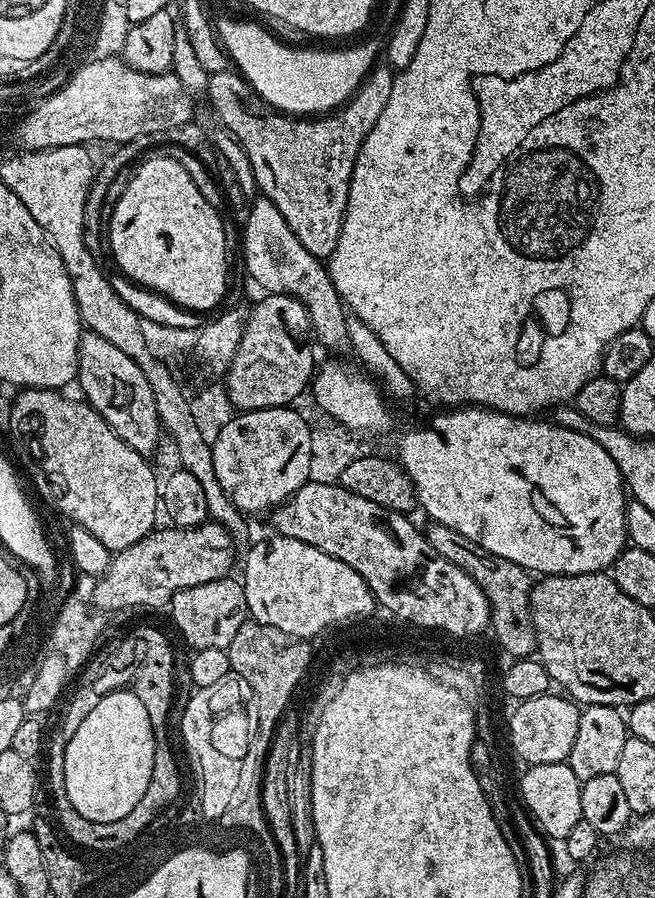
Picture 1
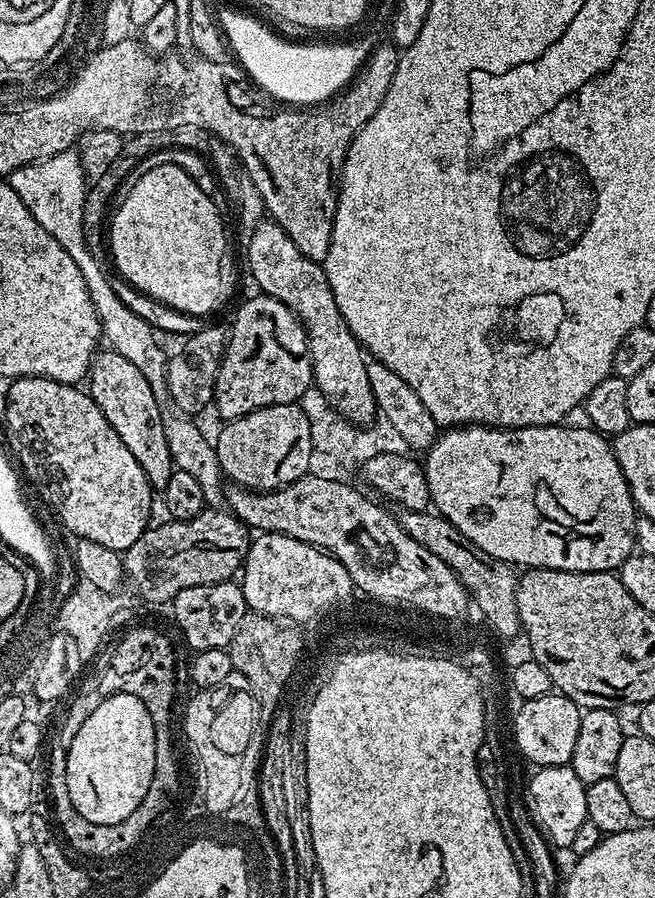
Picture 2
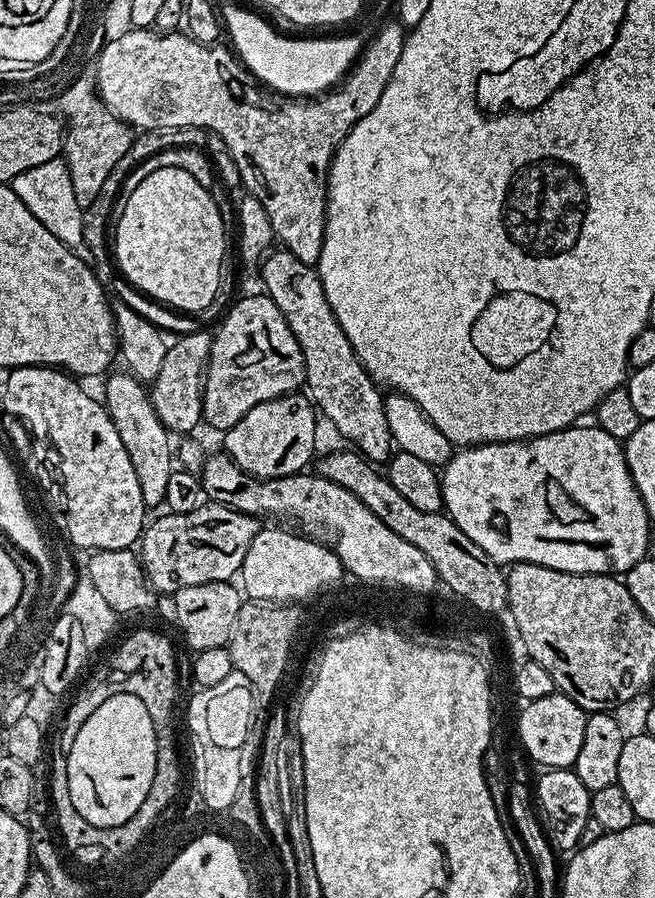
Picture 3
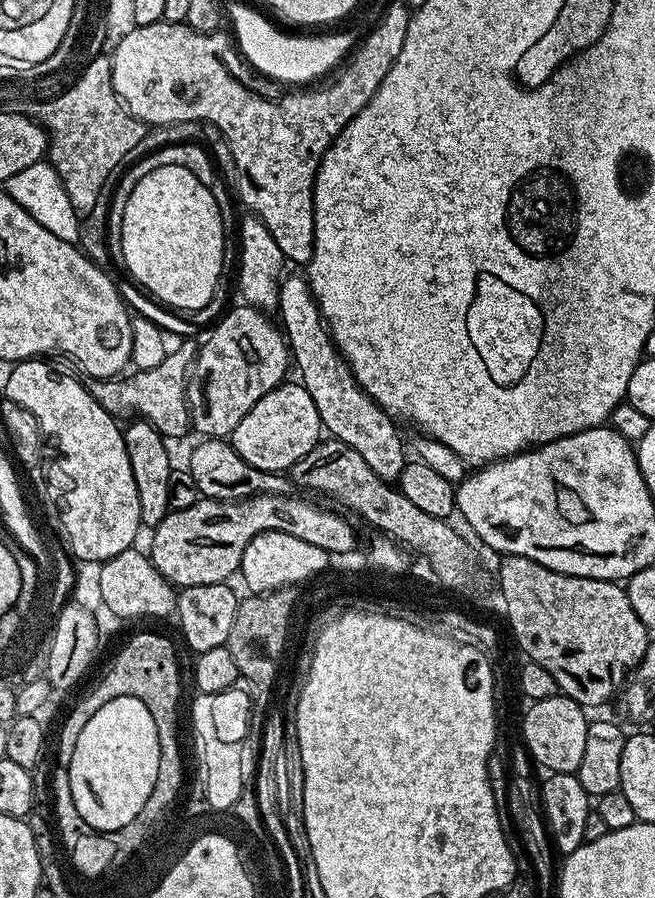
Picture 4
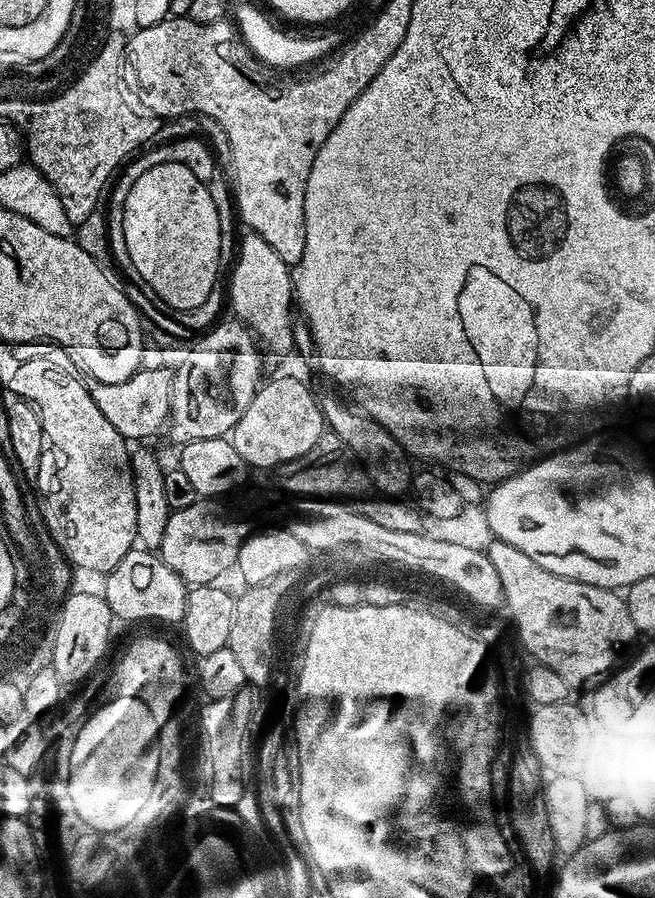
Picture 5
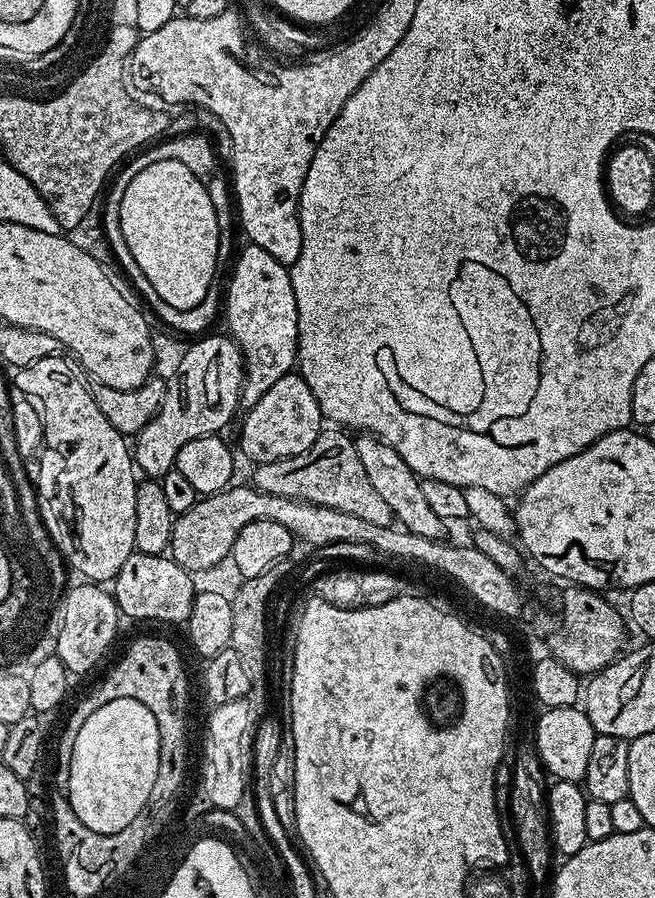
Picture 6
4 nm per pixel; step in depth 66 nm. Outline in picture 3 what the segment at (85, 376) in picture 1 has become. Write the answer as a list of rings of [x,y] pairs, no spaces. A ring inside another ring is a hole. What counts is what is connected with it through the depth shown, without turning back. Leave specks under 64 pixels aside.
[[[127,370],[115,372],[107,377],[102,400],[118,430],[118,438],[122,438],[122,446],[126,446],[126,454],[130,454],[130,462],[134,462],[134,474],[138,474],[145,509],[152,510],[164,504],[166,486],[174,471],[174,448],[168,445],[170,433],[158,418],[145,385]]]

